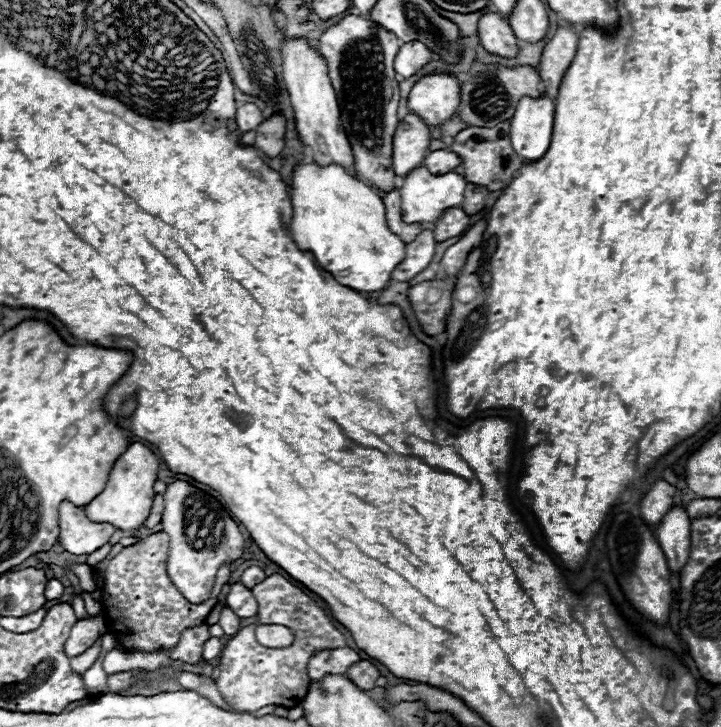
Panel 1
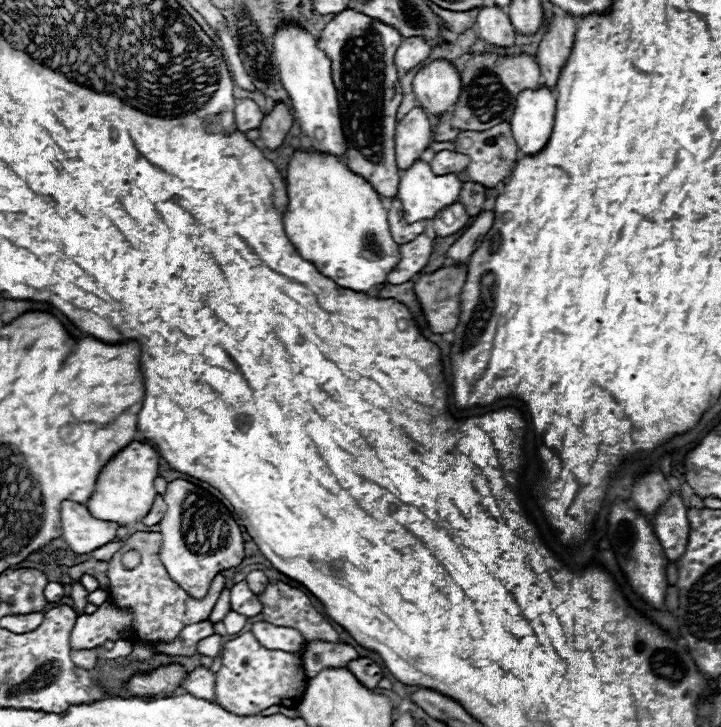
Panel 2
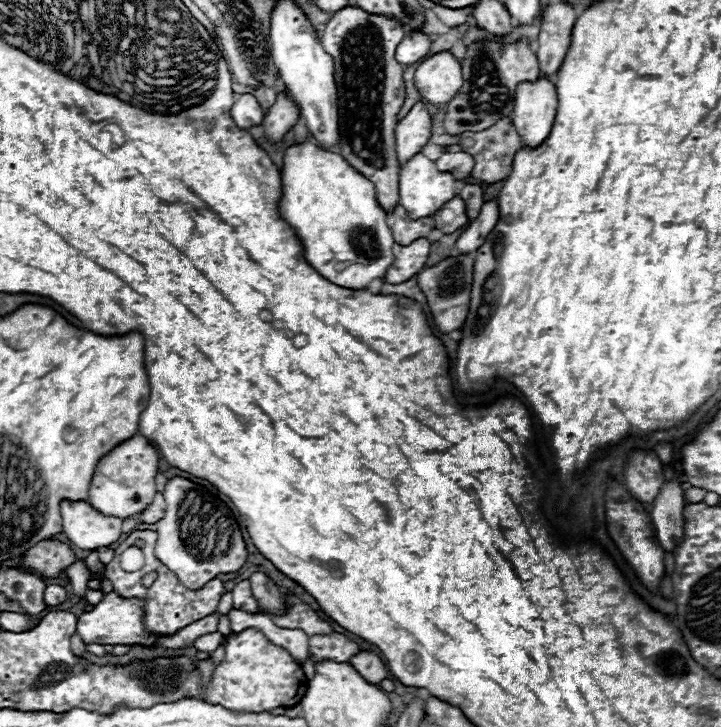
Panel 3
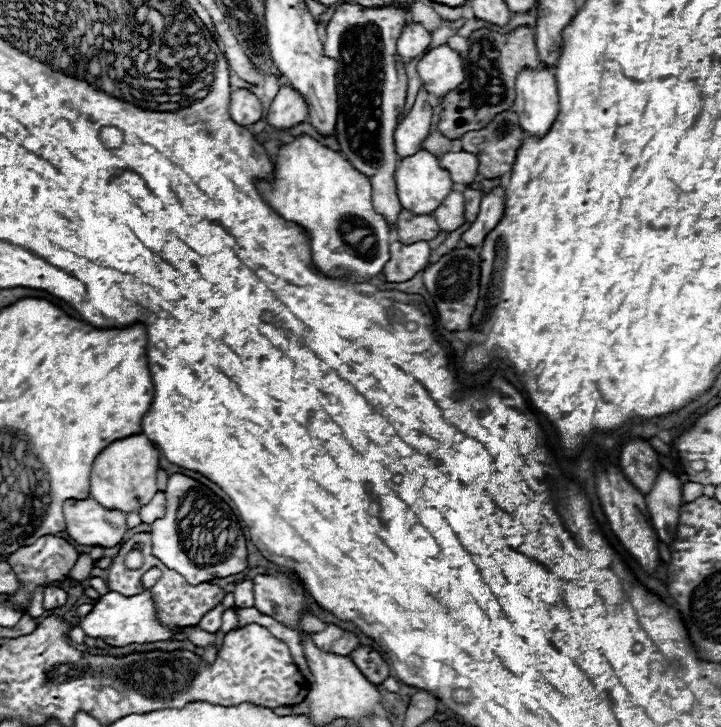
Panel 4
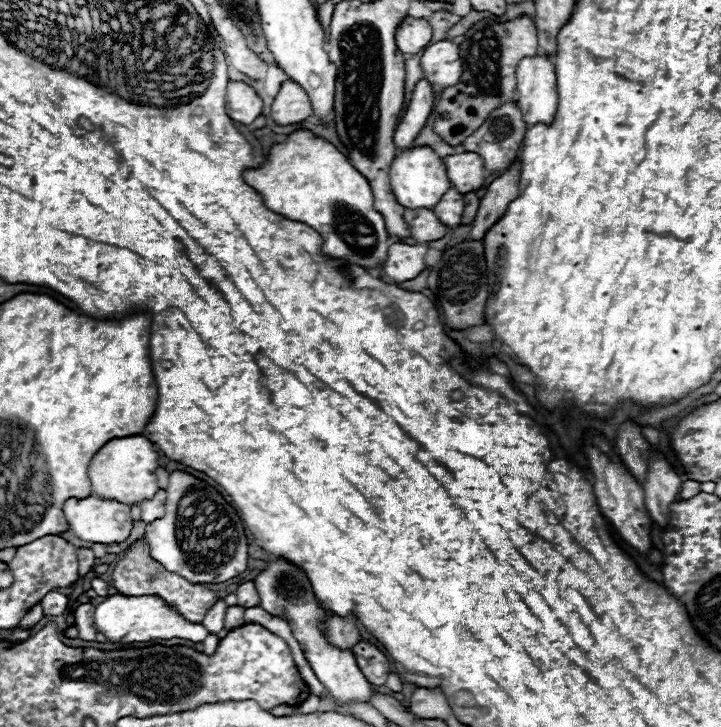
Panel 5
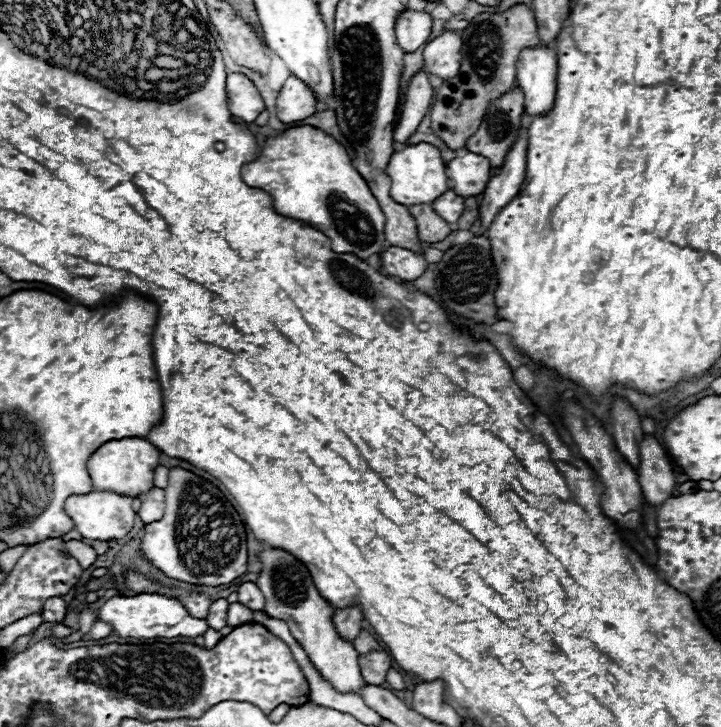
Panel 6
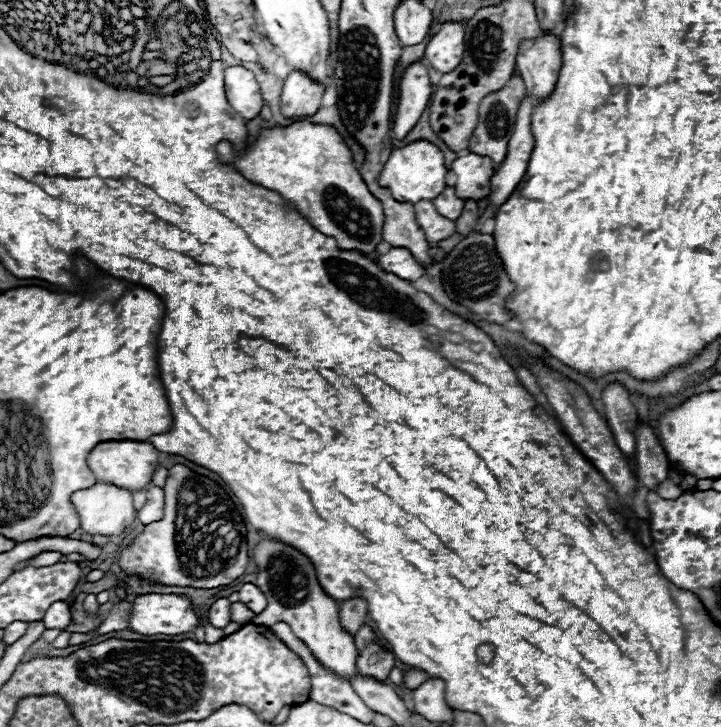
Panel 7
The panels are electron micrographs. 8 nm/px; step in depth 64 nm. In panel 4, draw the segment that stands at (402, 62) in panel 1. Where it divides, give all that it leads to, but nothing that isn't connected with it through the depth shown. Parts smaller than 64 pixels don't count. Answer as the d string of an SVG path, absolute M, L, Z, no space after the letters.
M410 22L398 38L398 56L404 62L410 62L416 56L422 56L428 50L428 46L430 46L430 32L422 24Z

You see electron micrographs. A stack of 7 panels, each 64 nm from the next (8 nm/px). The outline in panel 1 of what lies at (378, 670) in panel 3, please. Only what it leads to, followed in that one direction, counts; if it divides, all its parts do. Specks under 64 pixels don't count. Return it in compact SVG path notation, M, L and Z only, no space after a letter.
M360 660L358 664L354 664L354 666L348 668L346 676L352 680L352 684L354 684L356 688L360 688L360 690L370 690L370 688L374 688L374 682L376 682L376 678L380 676L380 672L378 672L378 668L372 666L368 660Z

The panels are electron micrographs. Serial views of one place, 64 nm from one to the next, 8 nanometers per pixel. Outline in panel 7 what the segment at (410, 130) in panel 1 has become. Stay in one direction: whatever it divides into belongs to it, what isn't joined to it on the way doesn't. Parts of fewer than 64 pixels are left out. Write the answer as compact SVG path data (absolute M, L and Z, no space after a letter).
M424 62L412 64L400 78L398 108L392 122L392 136L404 140L406 134L416 126L422 112L426 110L434 86L428 78L428 66Z

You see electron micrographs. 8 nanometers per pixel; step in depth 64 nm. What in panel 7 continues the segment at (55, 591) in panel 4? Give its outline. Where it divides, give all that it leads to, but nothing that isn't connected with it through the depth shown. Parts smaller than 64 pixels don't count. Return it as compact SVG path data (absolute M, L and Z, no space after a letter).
M56 602L48 608L48 612L42 618L46 628L62 628L66 630L66 626L70 624L70 606L66 602Z

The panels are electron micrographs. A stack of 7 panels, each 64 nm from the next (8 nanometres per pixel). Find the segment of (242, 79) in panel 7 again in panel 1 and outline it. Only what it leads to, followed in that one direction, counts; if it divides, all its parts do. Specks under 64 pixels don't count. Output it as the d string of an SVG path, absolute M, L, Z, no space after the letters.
M244 104L236 110L236 124L242 132L248 132L248 130L254 130L260 122L262 122L262 114L258 110L258 106L254 104Z

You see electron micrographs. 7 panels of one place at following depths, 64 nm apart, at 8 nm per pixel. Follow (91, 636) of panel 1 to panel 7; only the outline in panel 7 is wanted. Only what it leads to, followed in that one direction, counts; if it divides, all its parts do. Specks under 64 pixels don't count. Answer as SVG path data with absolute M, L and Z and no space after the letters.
M142 594L130 602L128 630L144 636L186 634L204 622L194 614L188 596Z

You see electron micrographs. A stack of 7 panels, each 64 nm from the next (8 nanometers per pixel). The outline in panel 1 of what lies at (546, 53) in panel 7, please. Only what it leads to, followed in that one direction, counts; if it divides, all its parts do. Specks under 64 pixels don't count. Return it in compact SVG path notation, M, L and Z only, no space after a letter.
M524 96L518 106L516 114L510 120L510 140L514 152L524 162L540 160L552 138L552 124L554 124L554 102L546 96L542 98L528 98Z

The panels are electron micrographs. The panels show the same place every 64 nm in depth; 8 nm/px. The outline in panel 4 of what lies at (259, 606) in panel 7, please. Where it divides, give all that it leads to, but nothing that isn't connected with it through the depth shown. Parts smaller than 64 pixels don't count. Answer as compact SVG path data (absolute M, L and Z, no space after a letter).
M244 580L244 582L236 584L236 588L234 588L234 606L236 608L250 608L250 606L254 606L252 580Z

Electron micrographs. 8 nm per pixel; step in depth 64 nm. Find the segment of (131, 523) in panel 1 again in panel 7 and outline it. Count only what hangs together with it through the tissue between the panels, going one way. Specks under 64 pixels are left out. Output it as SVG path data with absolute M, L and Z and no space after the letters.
M110 440L110 442L100 442L88 454L88 468L94 472L98 484L112 484L118 488L138 492L138 490L146 488L146 484L152 480L152 474L158 468L158 456L160 456L160 452L148 442Z

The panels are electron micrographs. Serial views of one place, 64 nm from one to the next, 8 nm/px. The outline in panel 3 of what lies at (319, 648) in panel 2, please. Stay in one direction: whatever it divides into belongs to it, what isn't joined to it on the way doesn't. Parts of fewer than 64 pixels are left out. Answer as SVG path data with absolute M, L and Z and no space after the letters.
M332 634L332 636L310 636L310 656L302 664L306 678L314 678L316 664L320 660L332 660L332 662L348 662L354 654L358 654L358 644L346 638L344 634Z

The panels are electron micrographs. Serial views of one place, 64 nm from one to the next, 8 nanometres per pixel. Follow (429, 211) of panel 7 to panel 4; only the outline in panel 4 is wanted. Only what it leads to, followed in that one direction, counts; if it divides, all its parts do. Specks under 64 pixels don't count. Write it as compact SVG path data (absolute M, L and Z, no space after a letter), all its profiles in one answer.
M402 210L398 214L398 220L394 224L394 232L398 236L398 242L402 244L414 244L418 240L432 240L440 234L440 228L436 224L434 216L414 216L408 210Z

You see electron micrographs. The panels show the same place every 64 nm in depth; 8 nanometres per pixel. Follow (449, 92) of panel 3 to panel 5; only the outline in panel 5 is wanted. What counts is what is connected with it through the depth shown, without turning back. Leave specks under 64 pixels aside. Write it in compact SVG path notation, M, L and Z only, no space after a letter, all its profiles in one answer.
M448 40L430 44L422 52L420 66L422 66L424 78L438 90L458 84L462 70L464 70L462 58L460 58L460 48Z

